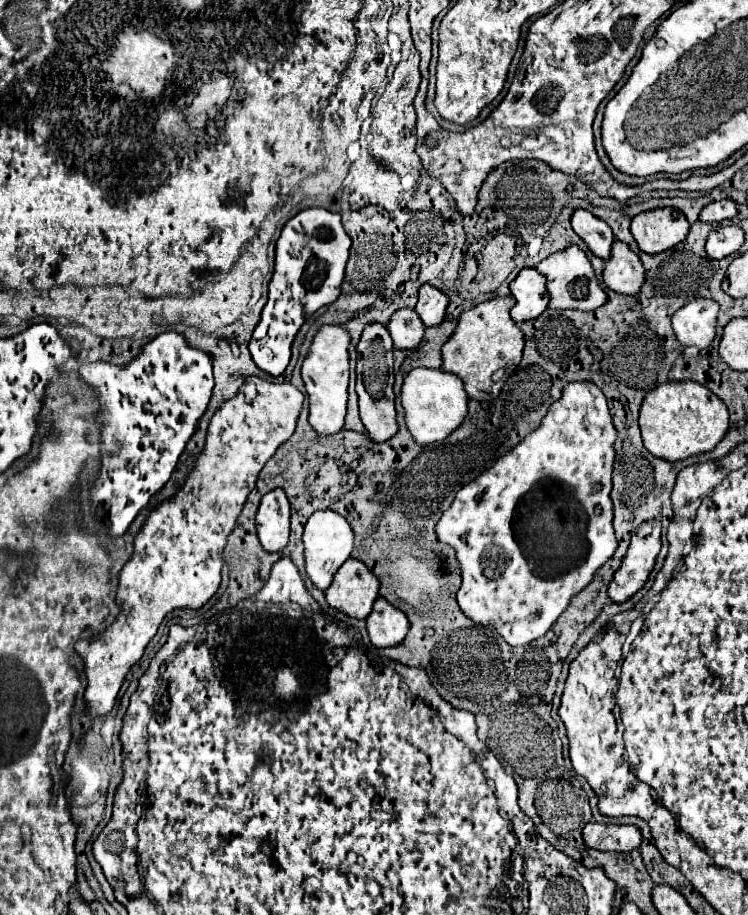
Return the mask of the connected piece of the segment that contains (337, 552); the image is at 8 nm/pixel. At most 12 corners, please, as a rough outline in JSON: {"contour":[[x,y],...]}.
{"contour":[[334,510],[304,526],[306,570],[326,590],[350,558],[354,532]]}

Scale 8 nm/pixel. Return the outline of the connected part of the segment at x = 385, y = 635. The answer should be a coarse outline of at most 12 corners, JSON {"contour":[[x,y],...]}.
{"contour":[[376,600],[366,626],[376,648],[400,644],[410,630],[406,614]]}

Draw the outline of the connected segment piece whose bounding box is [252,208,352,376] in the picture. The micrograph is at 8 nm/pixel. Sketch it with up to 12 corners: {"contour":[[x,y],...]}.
{"contour":[[308,208],[276,242],[252,358],[284,374],[304,320],[340,296],[352,240]]}

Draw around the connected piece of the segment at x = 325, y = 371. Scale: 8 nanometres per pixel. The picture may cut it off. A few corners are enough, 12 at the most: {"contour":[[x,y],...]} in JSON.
{"contour":[[322,326],[302,364],[310,424],[344,428],[350,332]]}

